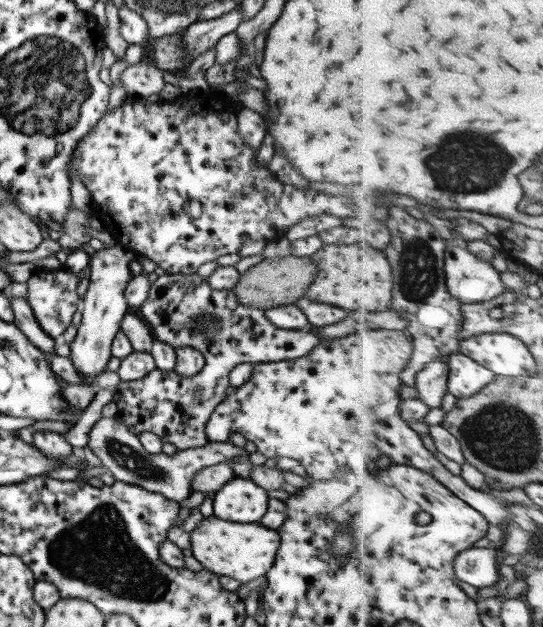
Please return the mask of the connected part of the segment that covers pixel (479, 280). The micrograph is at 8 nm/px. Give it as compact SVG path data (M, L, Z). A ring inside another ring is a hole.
M449 244L444 263L448 292L461 303L474 304L499 297L508 289L503 282L502 273L498 272L490 261L482 260L469 252L464 246Z

